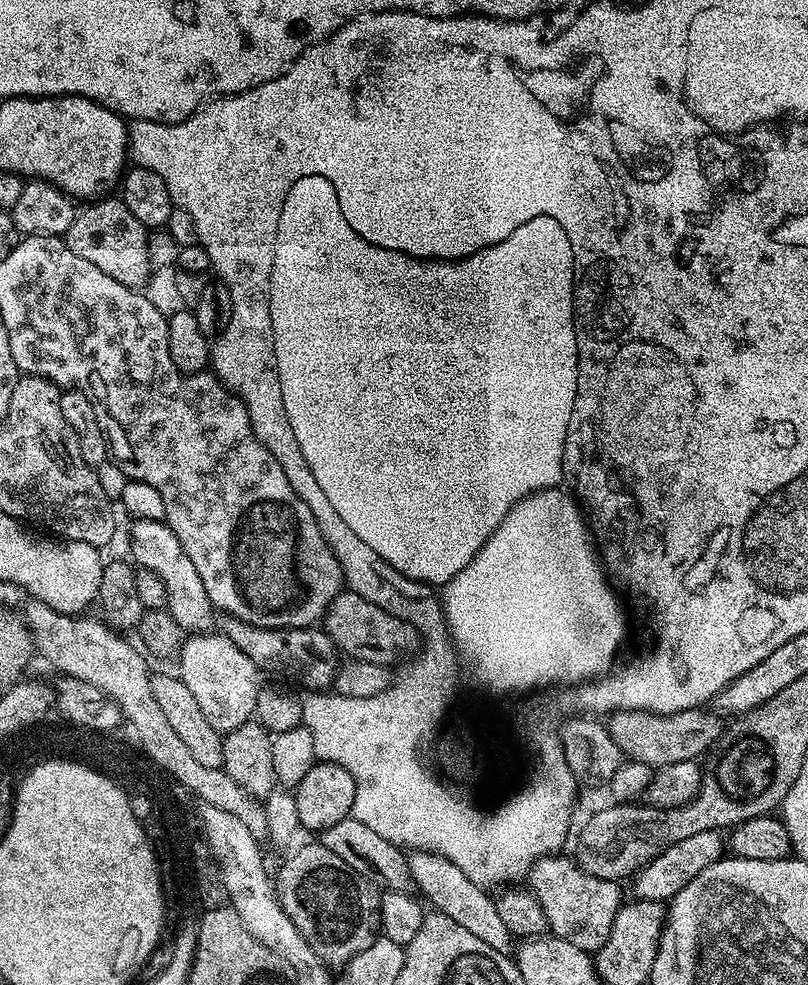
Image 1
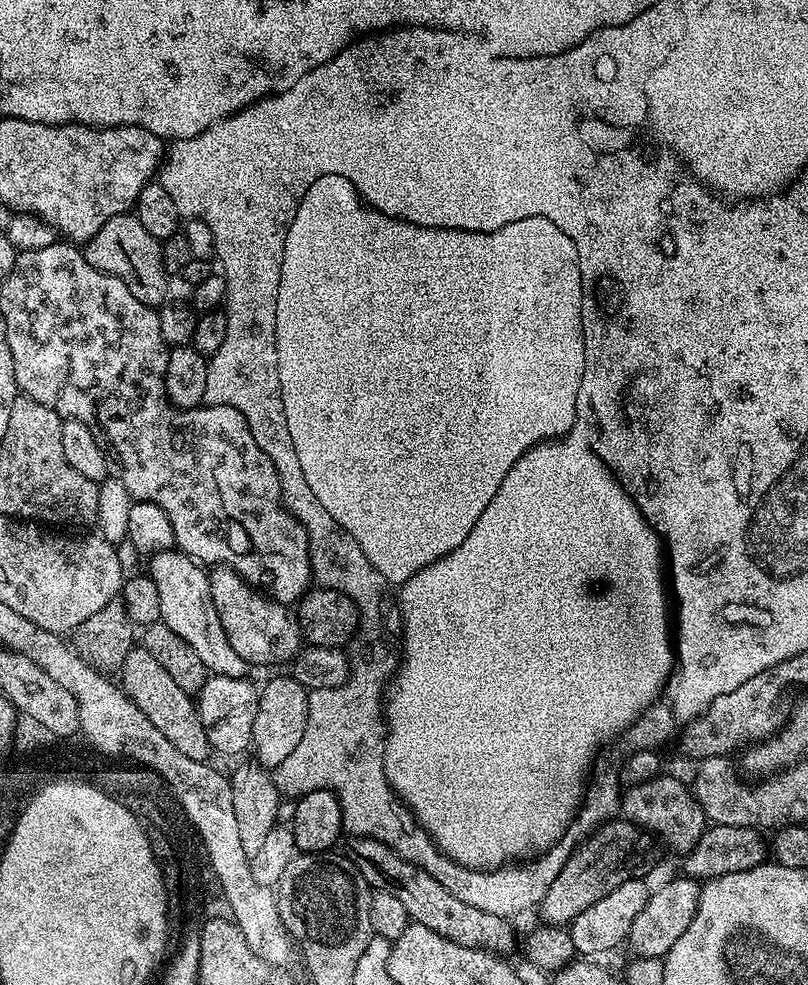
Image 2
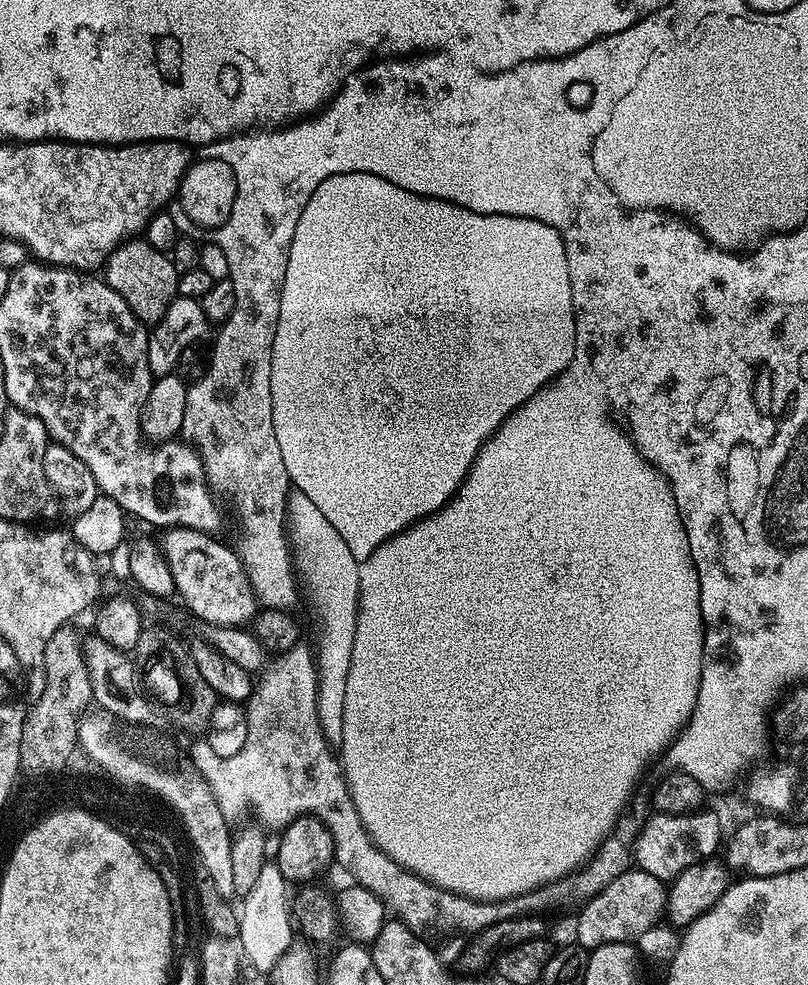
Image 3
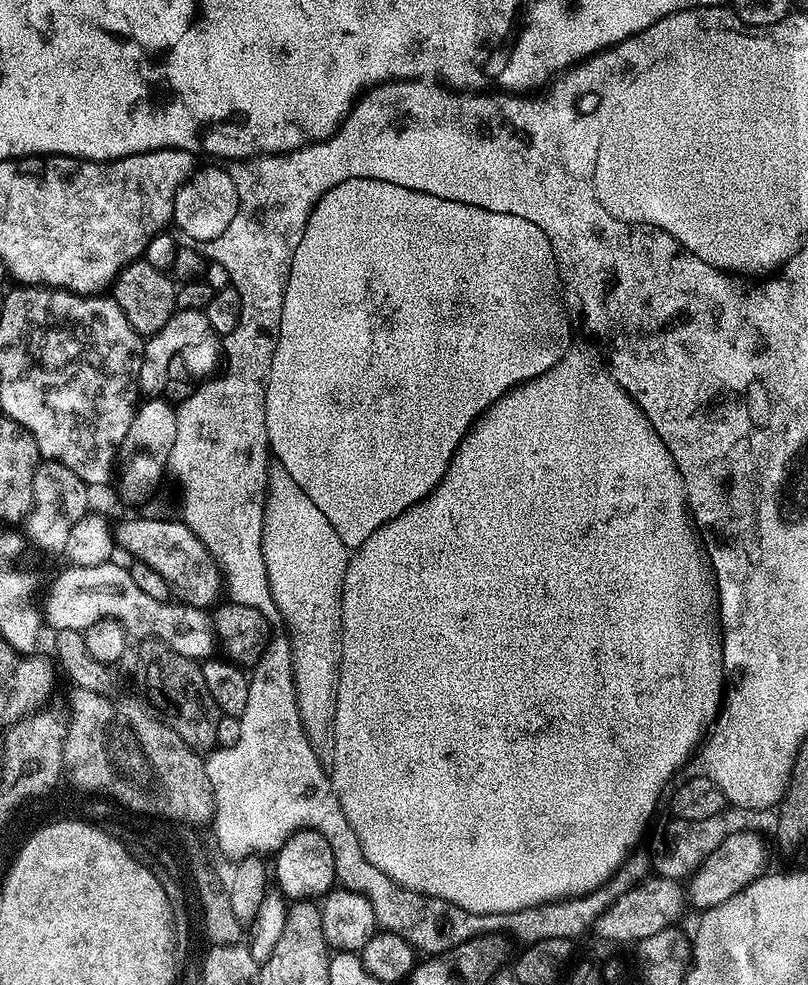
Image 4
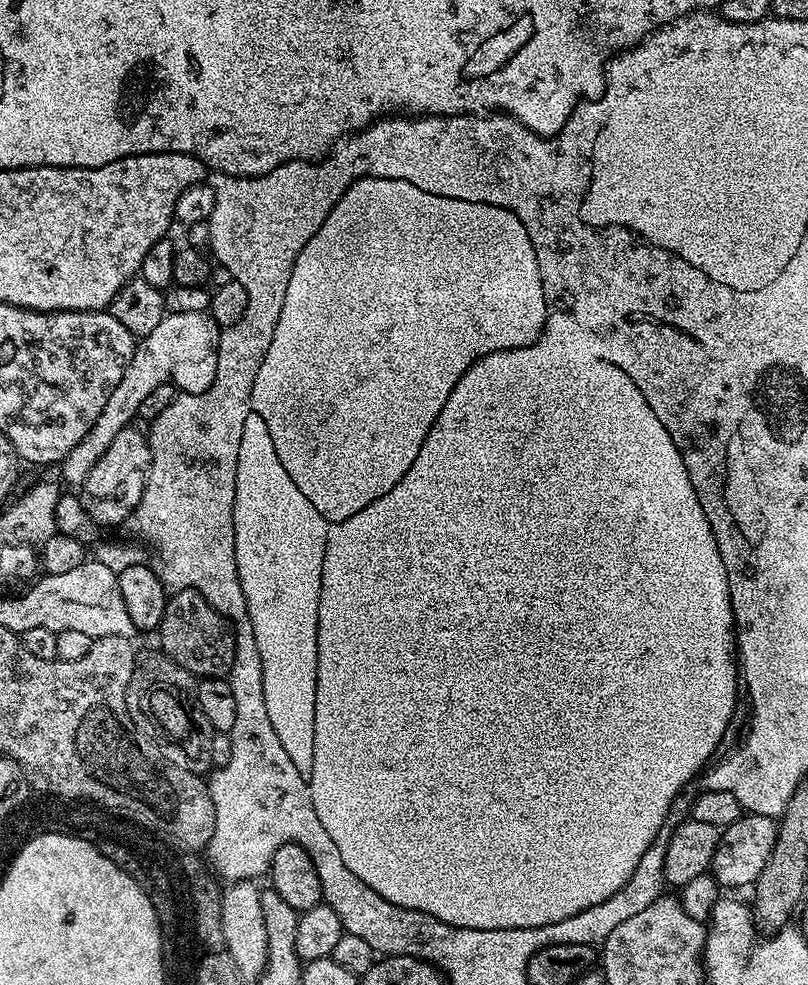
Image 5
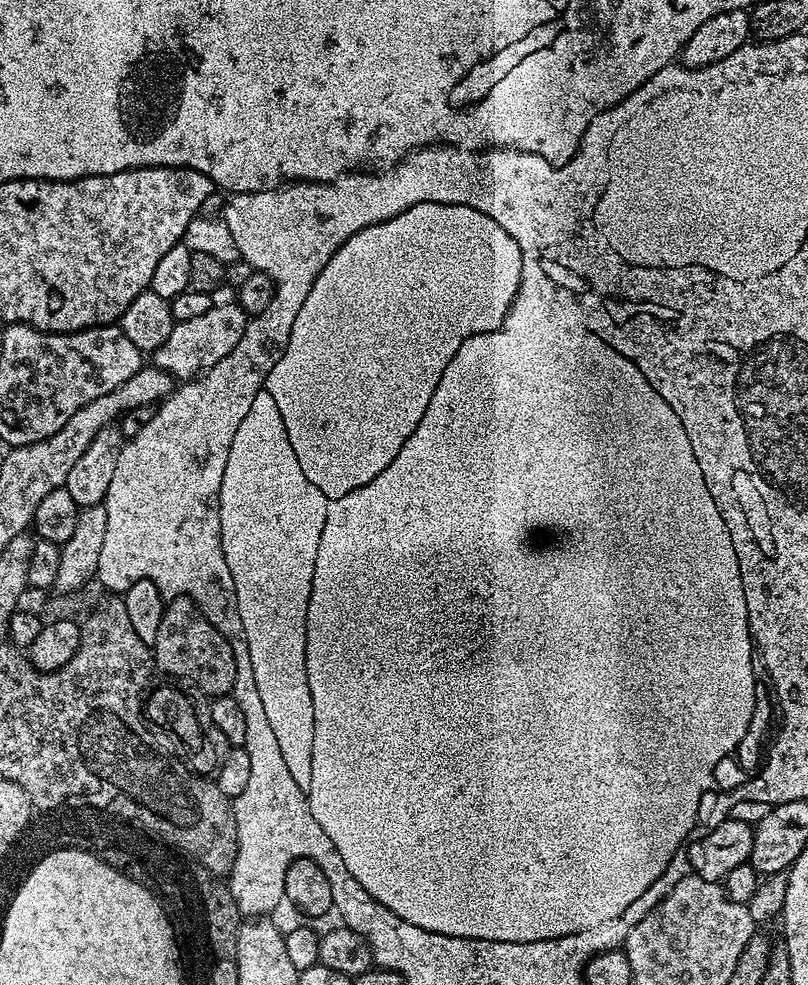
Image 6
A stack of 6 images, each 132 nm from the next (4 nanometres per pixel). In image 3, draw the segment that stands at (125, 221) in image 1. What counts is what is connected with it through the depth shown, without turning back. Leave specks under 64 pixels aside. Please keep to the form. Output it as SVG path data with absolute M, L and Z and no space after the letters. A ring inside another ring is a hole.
M128 238L110 254L108 263L103 265L102 279L131 306L133 312L145 322L155 322L166 314L166 310L176 299L176 287L180 281L171 255L160 252L147 238Z

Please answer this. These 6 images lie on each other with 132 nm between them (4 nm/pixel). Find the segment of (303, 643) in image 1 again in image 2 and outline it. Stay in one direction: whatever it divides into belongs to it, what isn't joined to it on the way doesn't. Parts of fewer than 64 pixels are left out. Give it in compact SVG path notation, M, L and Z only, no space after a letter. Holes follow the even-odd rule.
M216 566L211 569L208 577L210 594L214 598L214 610L218 610L218 618L222 618L222 626L226 630L226 638L230 638L230 646L250 666L256 664L280 664L291 661L302 648L300 625L296 623L295 615L285 605L270 600L250 585L236 572L227 566Z

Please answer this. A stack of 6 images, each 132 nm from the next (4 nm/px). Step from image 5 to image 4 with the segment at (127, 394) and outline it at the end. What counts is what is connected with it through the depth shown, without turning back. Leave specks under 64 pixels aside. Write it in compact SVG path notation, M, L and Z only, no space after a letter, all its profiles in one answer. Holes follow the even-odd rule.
M177 310L166 322L166 326L162 326L162 330L158 330L153 336L147 337L143 341L142 359L139 361L134 380L137 385L140 383L145 397L152 398L163 393L160 391L168 384L168 371L171 370L172 363L175 362L179 352L185 370L192 376L208 378L221 367L222 340L216 335L216 331L212 329L203 312Z

